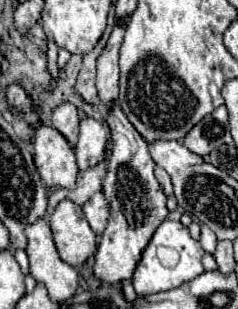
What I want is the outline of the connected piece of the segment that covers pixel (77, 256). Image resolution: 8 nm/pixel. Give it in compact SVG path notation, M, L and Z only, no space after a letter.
M61 201L53 211L49 225L57 251L65 263L81 267L97 251L97 237L89 229L83 209L73 201Z

